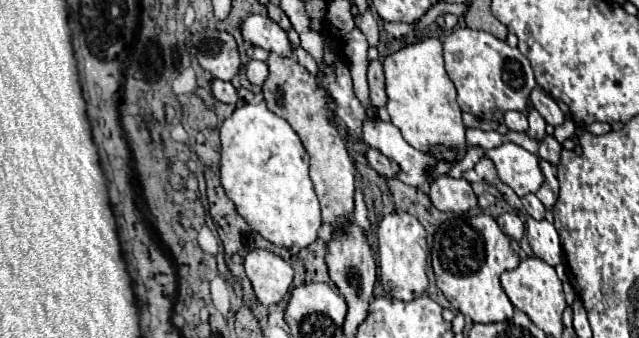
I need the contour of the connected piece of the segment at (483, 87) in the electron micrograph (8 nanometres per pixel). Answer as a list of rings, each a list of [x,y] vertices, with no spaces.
[[[472,28],[454,30],[444,38],[442,46],[446,72],[458,90],[462,112],[470,112],[480,120],[500,122],[508,110],[528,110],[528,98],[536,88],[536,80],[528,58],[518,48],[510,48],[490,32]]]

